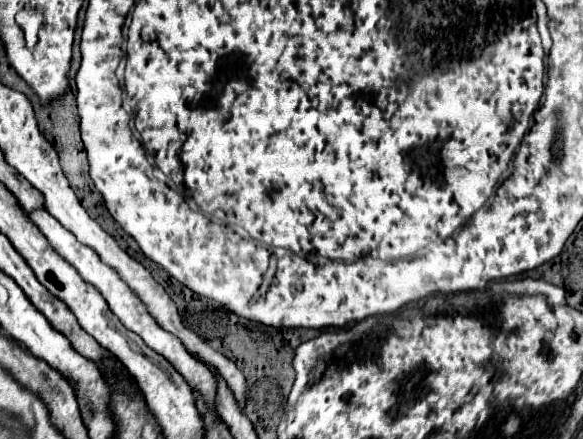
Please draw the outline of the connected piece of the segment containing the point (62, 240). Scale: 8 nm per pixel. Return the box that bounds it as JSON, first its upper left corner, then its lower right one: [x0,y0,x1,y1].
[29,209,215,411]

